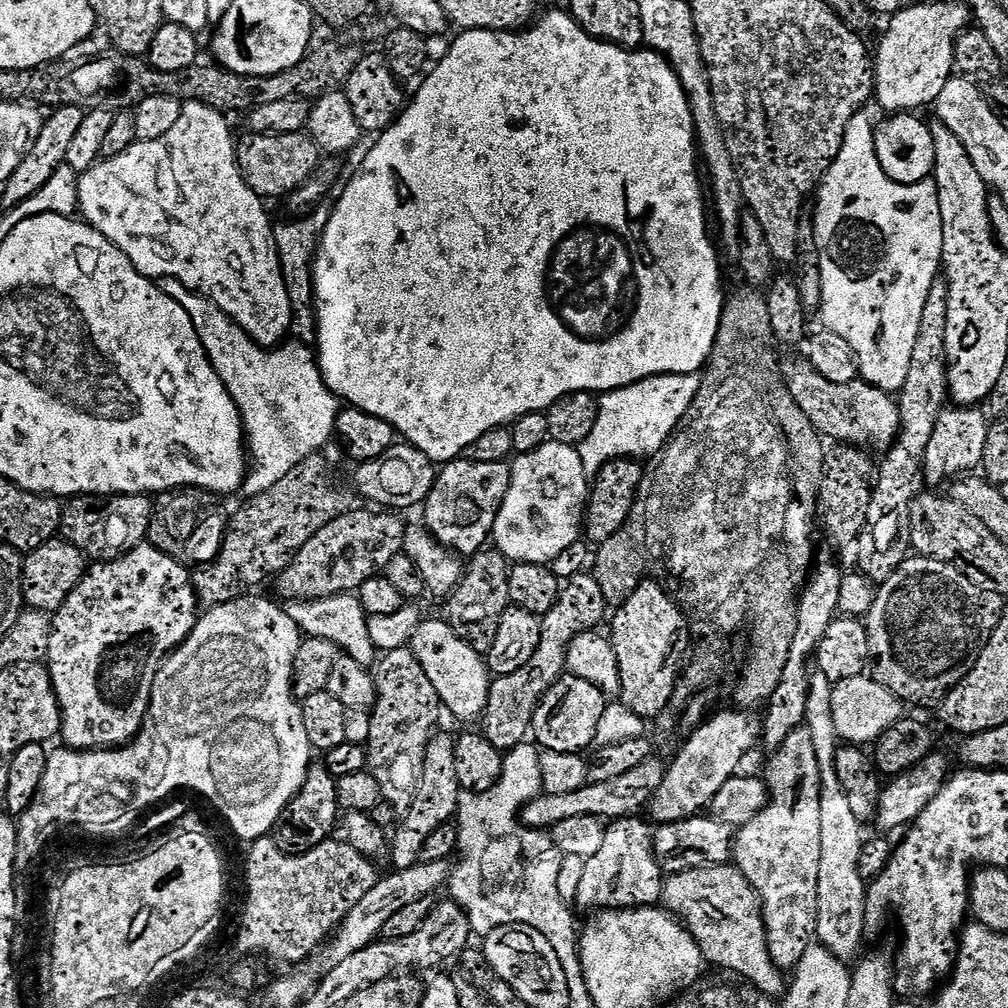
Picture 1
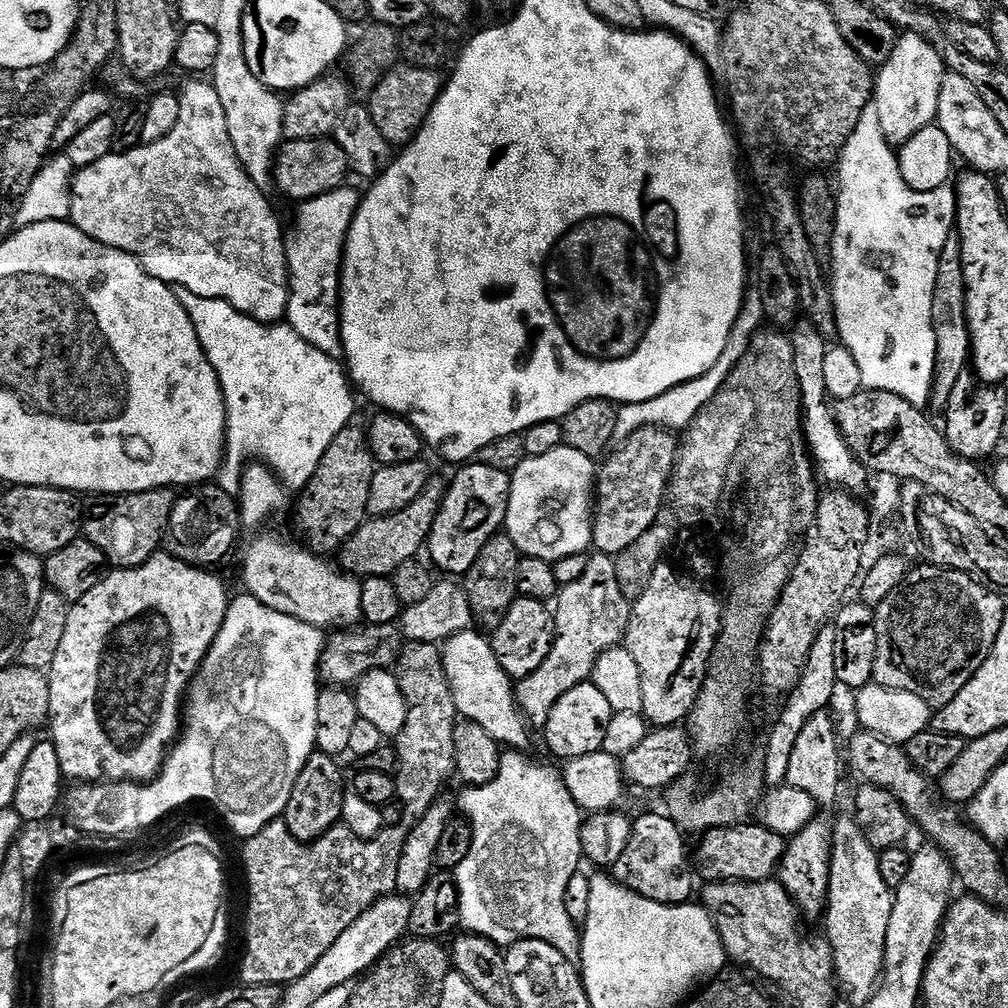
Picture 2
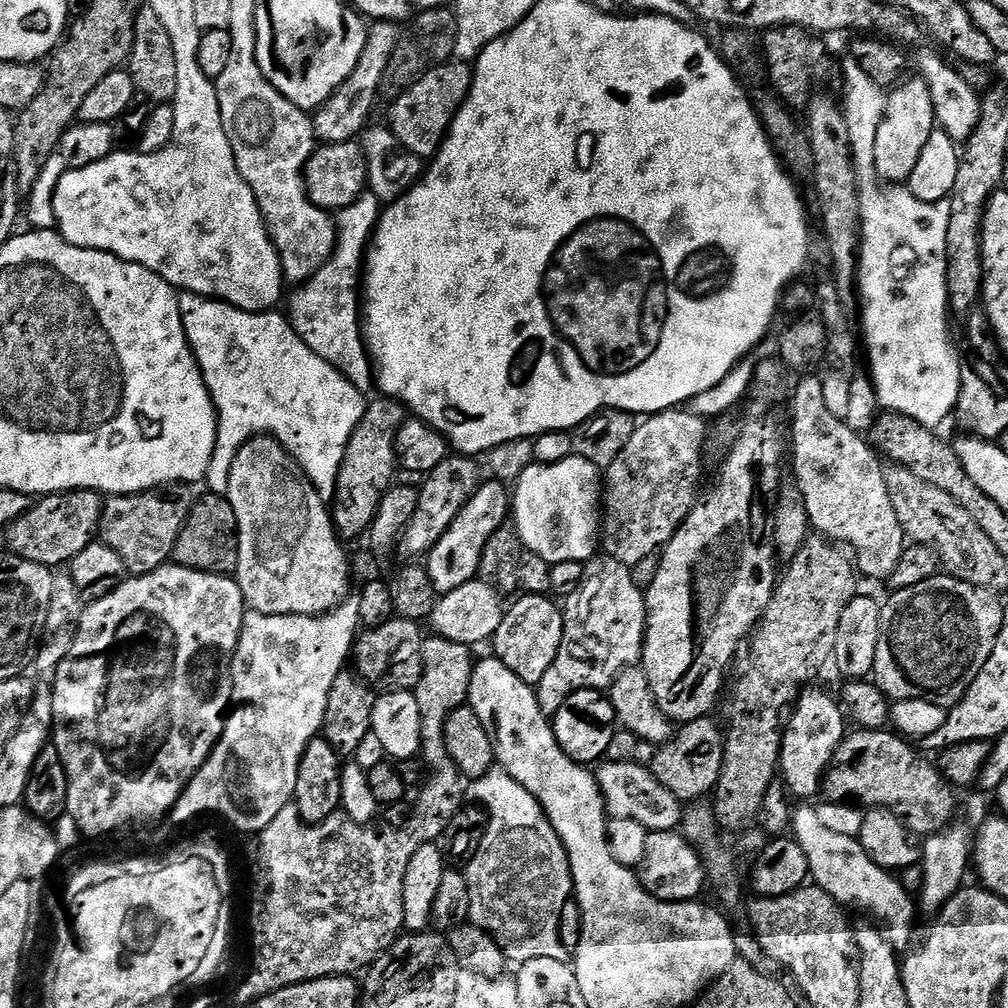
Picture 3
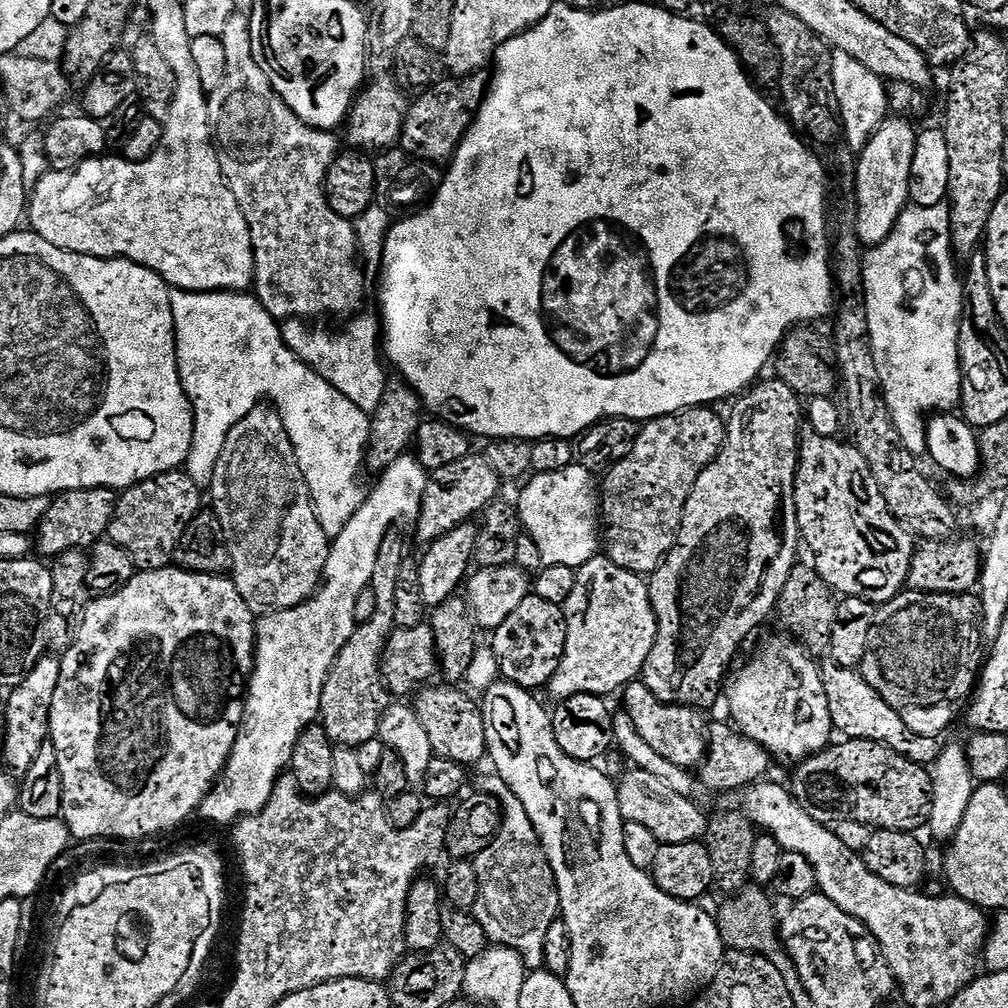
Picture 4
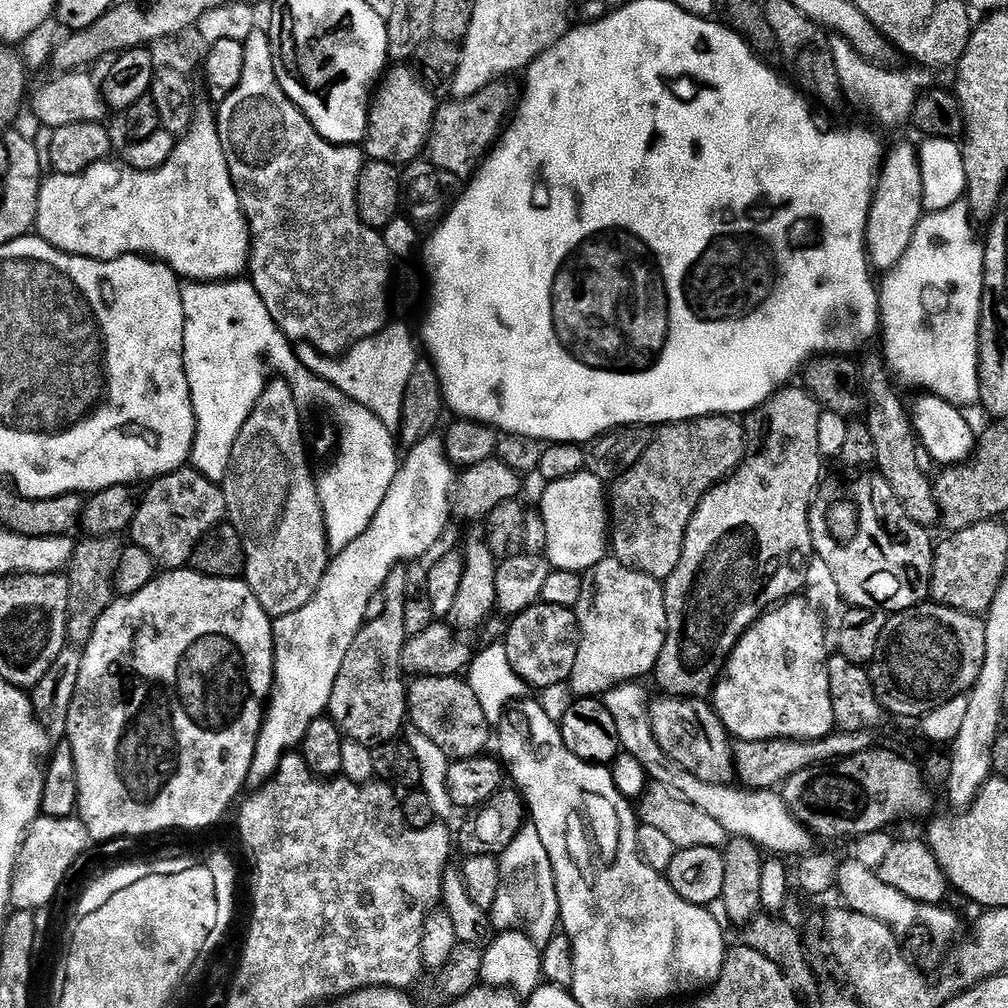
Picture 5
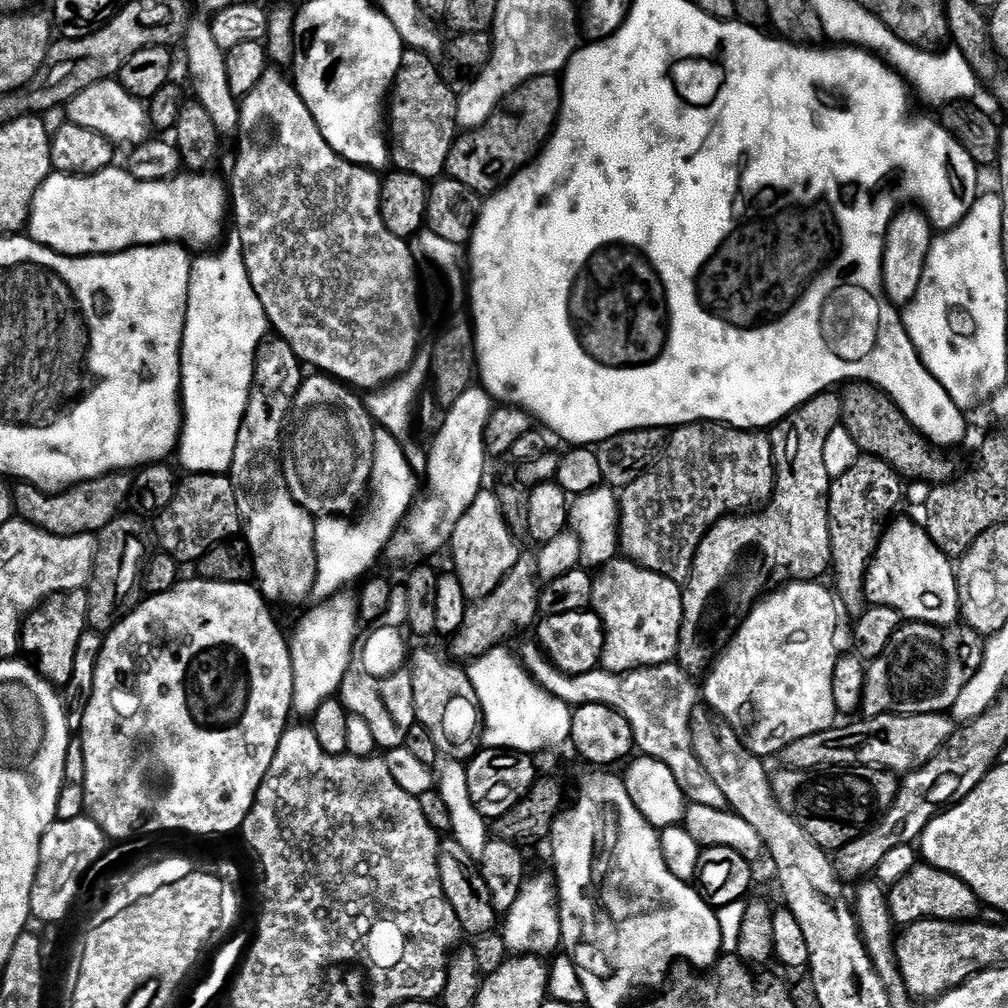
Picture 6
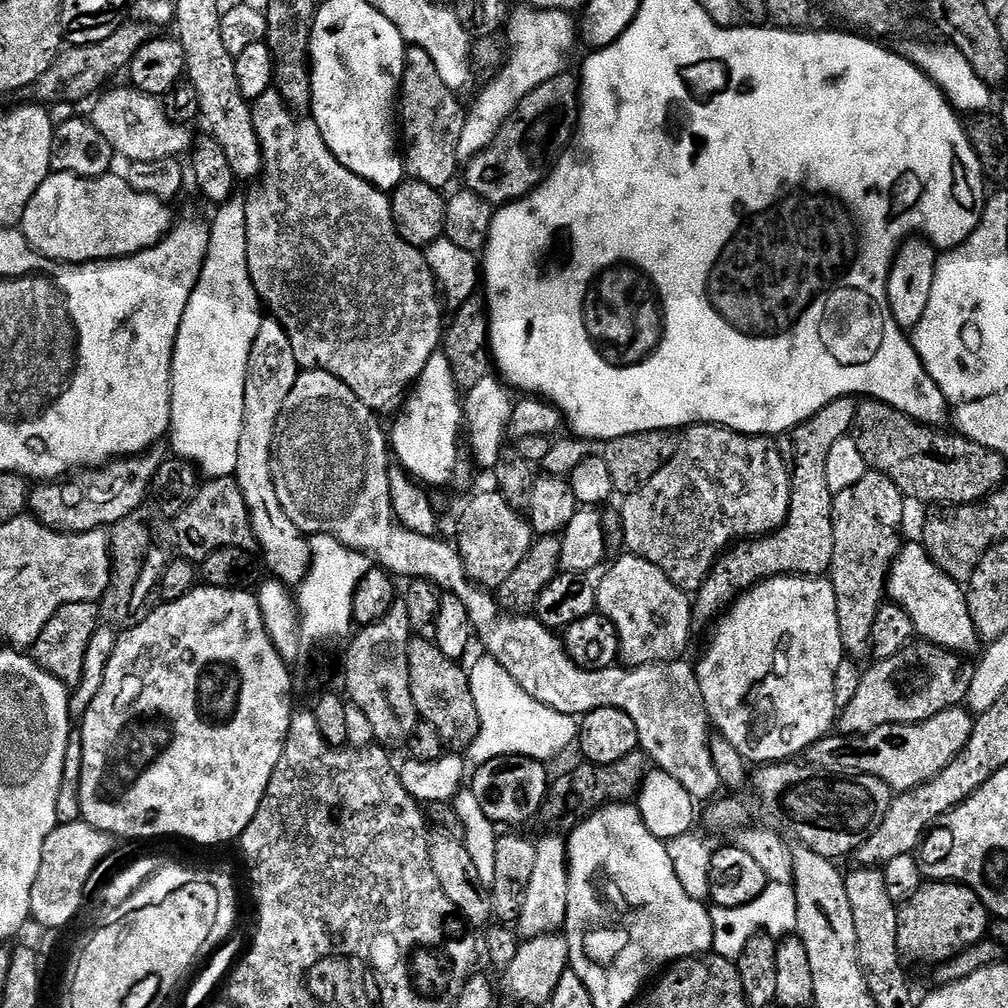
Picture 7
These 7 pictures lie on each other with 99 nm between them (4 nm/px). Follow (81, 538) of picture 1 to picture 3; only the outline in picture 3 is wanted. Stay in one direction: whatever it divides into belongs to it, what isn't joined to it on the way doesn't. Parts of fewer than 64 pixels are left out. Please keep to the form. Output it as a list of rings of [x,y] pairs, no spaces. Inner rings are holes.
[[[183,483],[166,484],[148,492],[135,492],[129,496],[108,496],[100,510],[98,536],[122,558],[125,569],[132,574],[153,572],[172,560],[172,551],[178,534],[192,513],[194,496]]]

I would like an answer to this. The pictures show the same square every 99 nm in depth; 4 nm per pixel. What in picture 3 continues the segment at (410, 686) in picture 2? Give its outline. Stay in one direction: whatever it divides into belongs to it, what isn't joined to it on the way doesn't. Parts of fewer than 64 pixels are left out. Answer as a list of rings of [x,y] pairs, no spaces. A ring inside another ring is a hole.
[[[429,635],[424,642],[424,673],[416,684],[414,693],[421,714],[421,738],[419,755],[424,758],[424,764],[432,771],[432,781],[420,792],[420,801],[413,803],[410,810],[415,812],[416,820],[425,829],[449,827],[450,822],[463,807],[466,788],[457,770],[456,763],[446,750],[444,727],[448,715],[458,707],[463,707],[467,701],[467,690],[473,670],[474,657],[471,647],[448,641],[439,635]]]

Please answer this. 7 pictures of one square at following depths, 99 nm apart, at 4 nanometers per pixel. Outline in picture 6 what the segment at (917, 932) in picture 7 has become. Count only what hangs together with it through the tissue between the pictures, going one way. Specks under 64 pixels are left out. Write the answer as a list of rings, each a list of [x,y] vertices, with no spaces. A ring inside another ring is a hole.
[[[917,862],[904,877],[891,885],[887,889],[886,895],[892,919],[900,926],[912,924],[915,920],[963,920],[968,922],[979,917],[976,915],[979,914],[981,908],[975,890],[966,886],[966,882],[962,882],[954,874],[943,872],[923,862]]]

